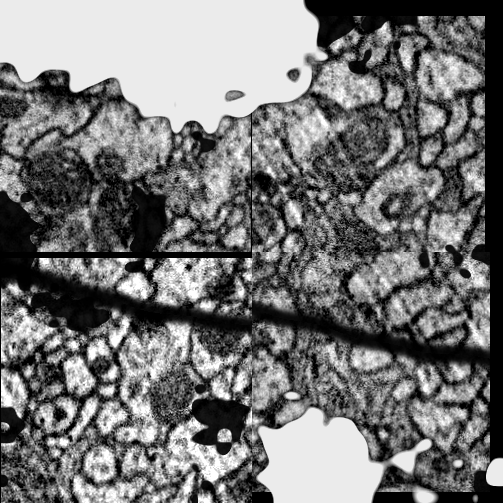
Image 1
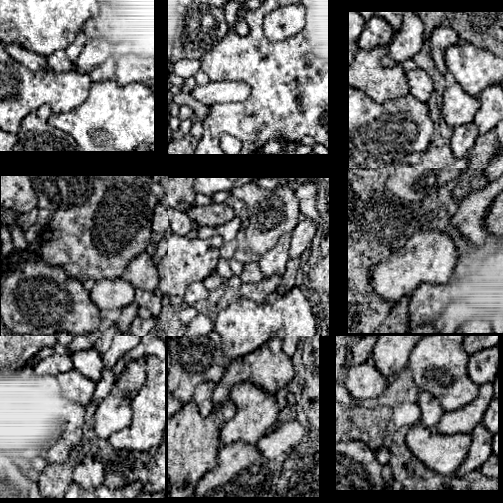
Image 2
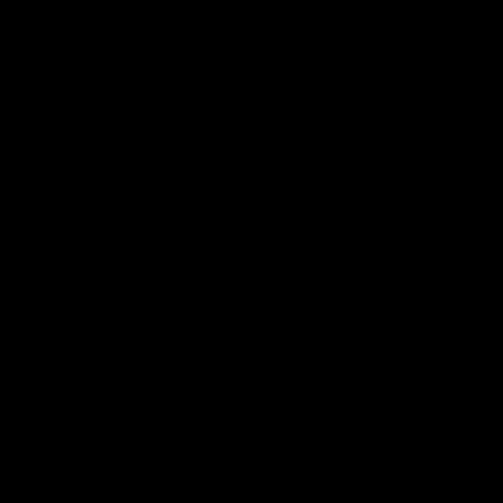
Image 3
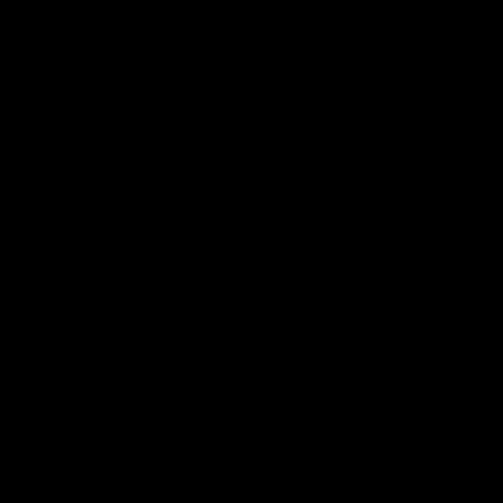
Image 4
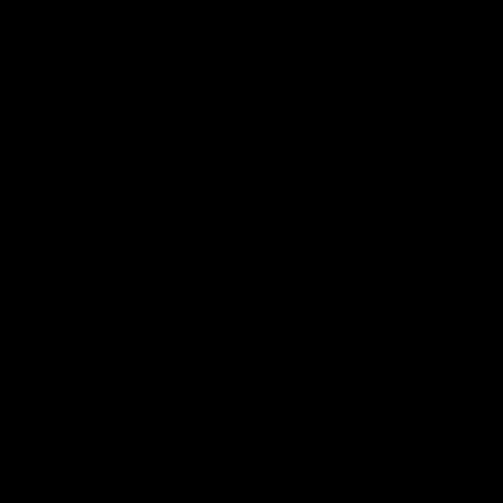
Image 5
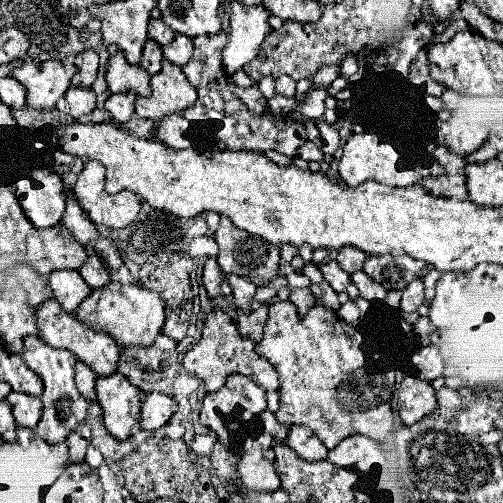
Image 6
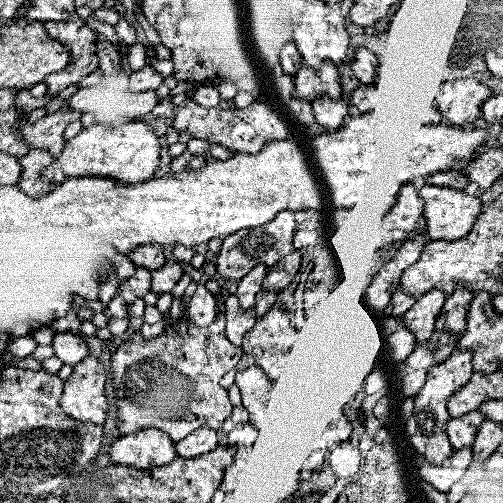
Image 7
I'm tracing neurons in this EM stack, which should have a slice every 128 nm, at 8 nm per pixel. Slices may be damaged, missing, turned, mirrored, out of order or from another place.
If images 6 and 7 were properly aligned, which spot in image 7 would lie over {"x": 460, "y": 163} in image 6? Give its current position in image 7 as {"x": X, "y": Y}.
{"x": 19, "y": 150}

